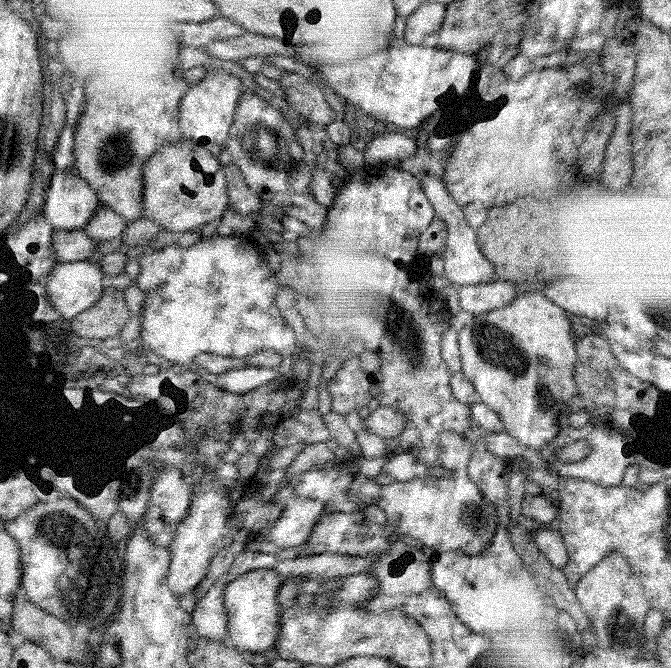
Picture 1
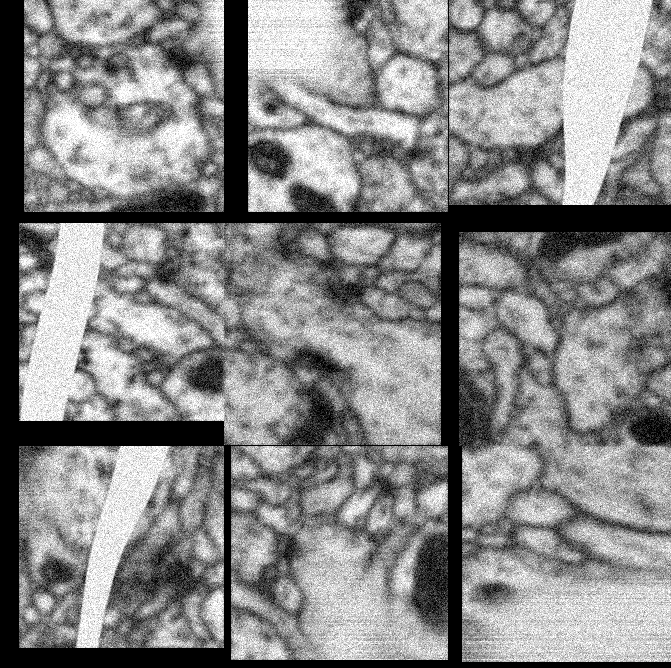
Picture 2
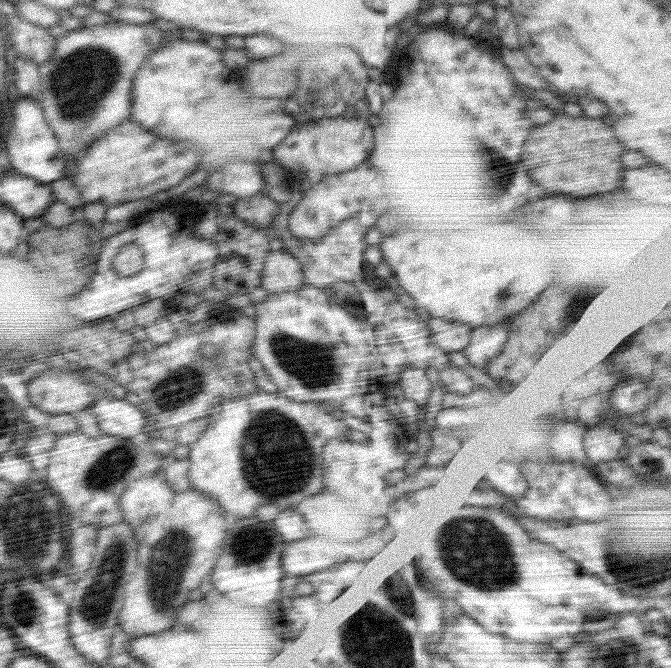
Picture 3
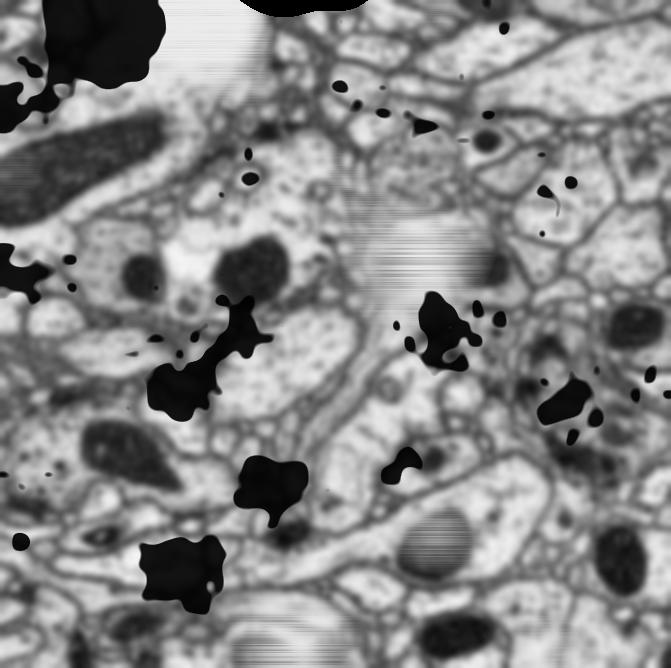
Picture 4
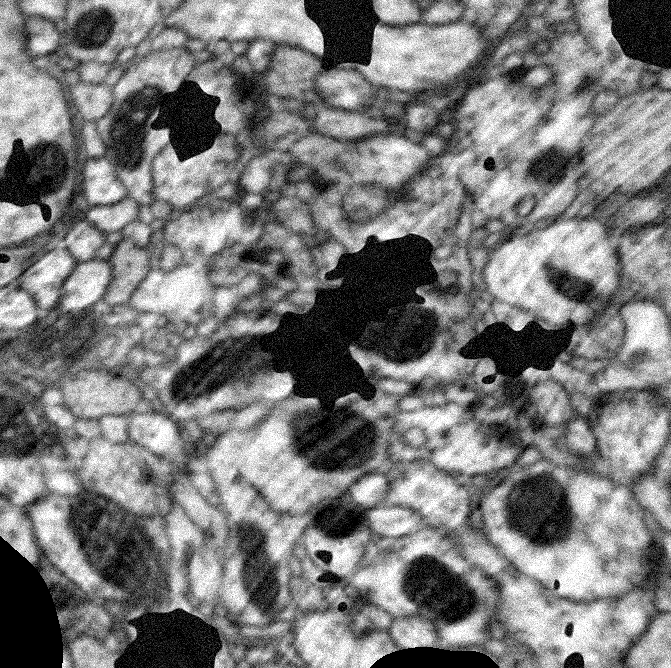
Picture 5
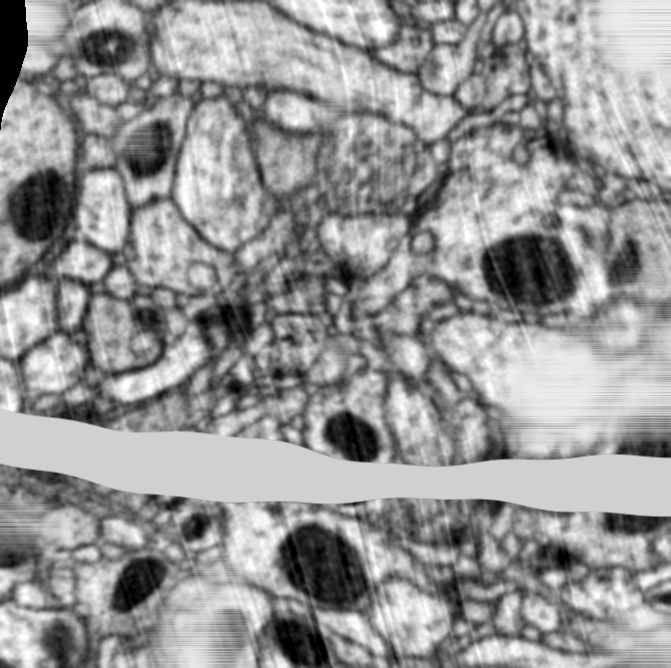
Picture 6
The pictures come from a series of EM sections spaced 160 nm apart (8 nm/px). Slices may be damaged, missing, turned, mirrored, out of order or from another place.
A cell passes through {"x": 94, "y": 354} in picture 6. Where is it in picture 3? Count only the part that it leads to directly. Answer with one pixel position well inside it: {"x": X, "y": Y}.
{"x": 64, "y": 260}

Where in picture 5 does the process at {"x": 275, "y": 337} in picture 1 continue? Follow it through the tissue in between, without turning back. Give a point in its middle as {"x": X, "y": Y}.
{"x": 182, "y": 294}

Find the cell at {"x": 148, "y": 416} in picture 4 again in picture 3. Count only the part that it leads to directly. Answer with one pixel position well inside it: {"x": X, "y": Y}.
{"x": 484, "y": 343}

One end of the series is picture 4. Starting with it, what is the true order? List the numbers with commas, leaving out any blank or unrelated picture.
4, 6, 3, 5, 2, 1

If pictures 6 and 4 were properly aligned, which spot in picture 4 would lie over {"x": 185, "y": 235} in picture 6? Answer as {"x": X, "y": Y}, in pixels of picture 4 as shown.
{"x": 591, "y": 235}

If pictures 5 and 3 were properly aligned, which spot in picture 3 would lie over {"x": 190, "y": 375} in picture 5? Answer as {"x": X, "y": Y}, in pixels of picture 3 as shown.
{"x": 181, "y": 374}

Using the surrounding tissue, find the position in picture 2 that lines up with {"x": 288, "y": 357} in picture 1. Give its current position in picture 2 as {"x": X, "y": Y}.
{"x": 211, "y": 174}

